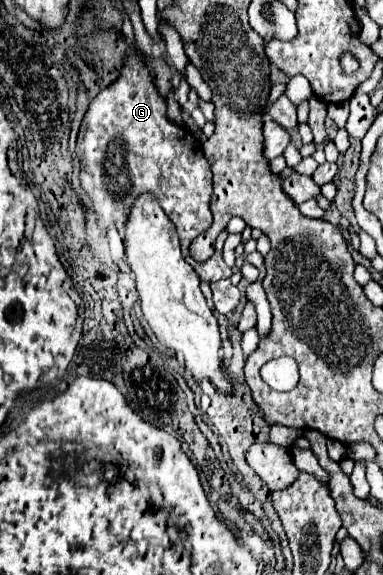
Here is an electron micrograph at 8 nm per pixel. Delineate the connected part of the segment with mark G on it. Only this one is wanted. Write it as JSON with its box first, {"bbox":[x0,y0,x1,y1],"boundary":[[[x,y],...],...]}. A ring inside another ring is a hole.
{"bbox":[76,54,232,284],"boundary":[[[136,54],[128,56],[120,78],[90,102],[78,132],[76,154],[82,164],[82,188],[90,196],[98,224],[104,232],[108,228],[122,232],[128,210],[138,194],[152,192],[160,200],[164,212],[170,218],[176,218],[184,258],[194,272],[210,284],[232,276],[232,270],[222,260],[222,246],[228,238],[226,230],[220,232],[214,254],[206,262],[196,262],[188,252],[190,242],[212,224],[210,164],[202,154],[202,144],[192,136],[192,132],[172,124],[166,118],[166,102],[162,96],[158,96],[148,68]]]}

